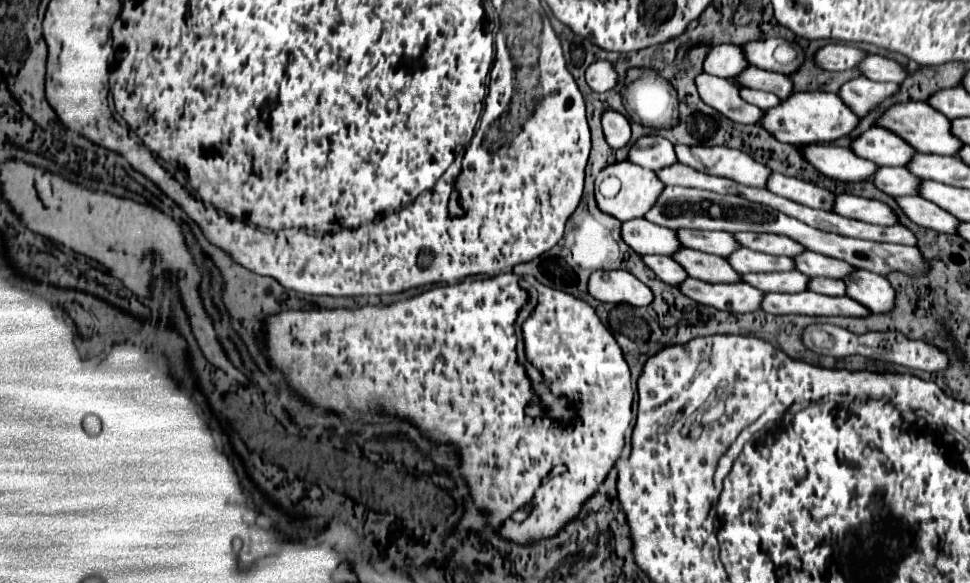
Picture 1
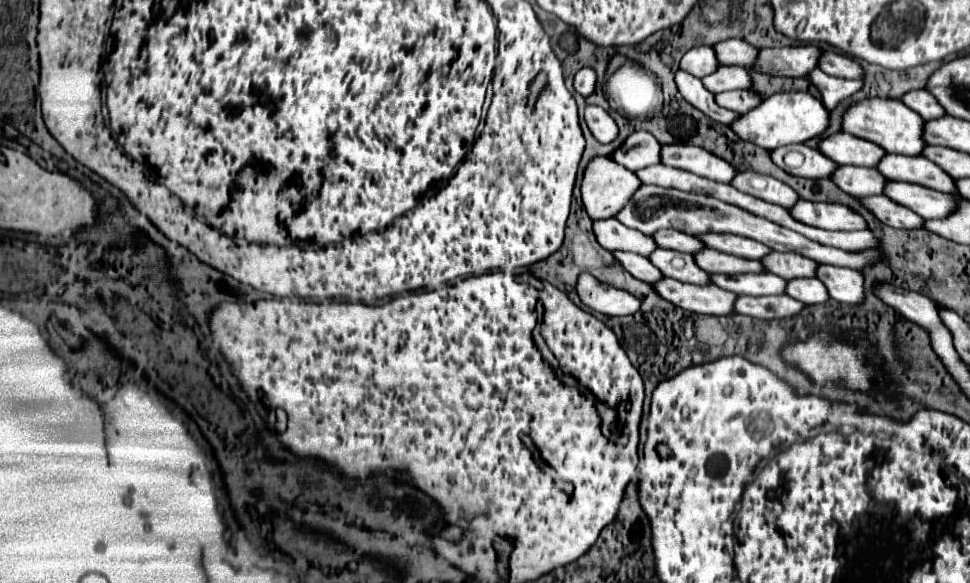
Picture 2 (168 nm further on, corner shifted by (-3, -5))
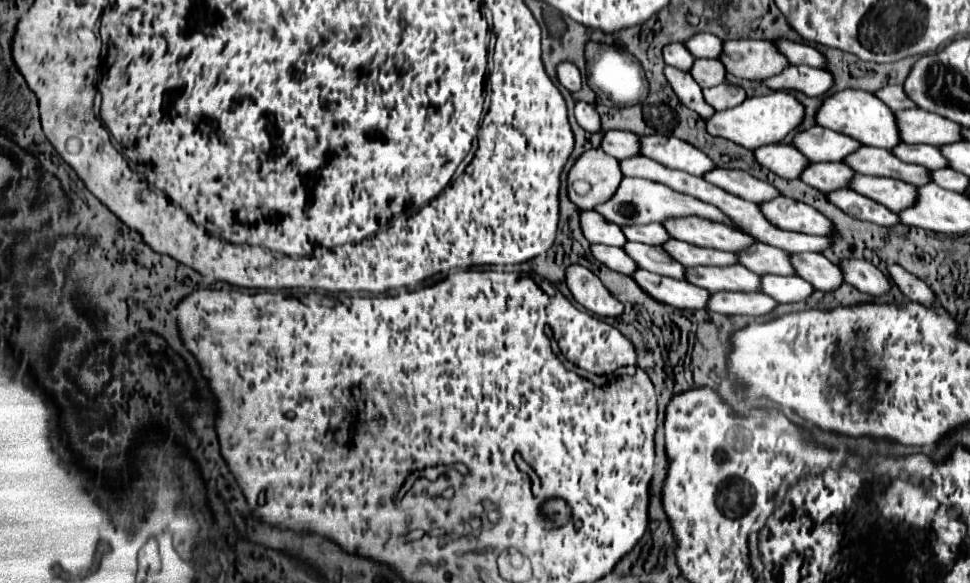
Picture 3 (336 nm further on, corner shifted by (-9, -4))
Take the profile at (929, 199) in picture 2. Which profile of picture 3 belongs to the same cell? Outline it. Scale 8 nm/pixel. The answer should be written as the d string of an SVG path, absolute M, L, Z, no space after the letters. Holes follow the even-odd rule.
M861 176L853 180L851 190L857 190L859 194L865 194L867 198L873 198L875 202L881 202L883 206L891 208L893 212L907 210L909 206L915 206L919 200L919 190L913 184L895 180L895 178L877 178L877 176Z

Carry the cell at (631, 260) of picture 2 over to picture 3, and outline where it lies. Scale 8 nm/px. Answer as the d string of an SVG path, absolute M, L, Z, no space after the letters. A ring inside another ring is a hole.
M593 244L591 246L591 252L593 252L593 256L599 262L603 262L605 266L609 266L615 272L621 272L621 274L631 276L639 268L637 262L633 258L629 258L629 254L623 248L605 246L605 244Z

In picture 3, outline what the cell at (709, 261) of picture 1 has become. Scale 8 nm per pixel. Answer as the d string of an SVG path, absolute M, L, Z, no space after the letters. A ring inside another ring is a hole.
M627 242L625 252L631 258L635 258L639 268L643 268L643 270L649 270L649 272L655 272L661 276L669 276L669 278L677 278L677 280L685 280L687 268L681 262L677 262L675 258L671 258L661 246Z

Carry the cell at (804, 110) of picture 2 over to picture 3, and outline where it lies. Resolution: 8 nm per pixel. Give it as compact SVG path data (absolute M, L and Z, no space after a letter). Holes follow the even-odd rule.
M771 92L767 96L747 98L741 106L715 112L715 116L707 120L707 130L709 134L727 138L749 150L755 150L755 148L767 146L767 142L779 144L787 134L795 132L803 124L803 118L805 118L805 106L795 96L787 92Z

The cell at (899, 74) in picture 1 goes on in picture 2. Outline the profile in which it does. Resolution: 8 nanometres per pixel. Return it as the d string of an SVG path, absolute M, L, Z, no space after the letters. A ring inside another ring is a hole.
M823 51L823 63L819 63L819 69L827 75L843 77L843 79L861 79L863 77L861 65L833 51Z

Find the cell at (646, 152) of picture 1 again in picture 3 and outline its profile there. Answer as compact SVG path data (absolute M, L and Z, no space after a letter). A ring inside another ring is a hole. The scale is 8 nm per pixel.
M611 130L605 134L601 142L601 150L609 156L615 156L617 160L641 156L641 138L633 132L623 130Z

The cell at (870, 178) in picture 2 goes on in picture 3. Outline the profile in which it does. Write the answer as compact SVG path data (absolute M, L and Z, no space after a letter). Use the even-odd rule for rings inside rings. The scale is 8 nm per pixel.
M821 162L821 164L813 164L809 170L805 170L805 174L801 174L803 182L809 182L809 186L817 186L817 190L821 192L833 192L833 190L841 190L841 188L849 188L851 180L857 176L857 172L853 168L849 168L845 162Z

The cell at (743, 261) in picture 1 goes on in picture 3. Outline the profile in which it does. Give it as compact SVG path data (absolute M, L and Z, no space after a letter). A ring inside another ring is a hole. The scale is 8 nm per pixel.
M681 240L665 242L663 248L673 258L677 258L677 262L681 262L687 268L691 268L691 266L731 266L731 264L739 264L739 256L733 254L733 252L701 248L701 246L681 242Z

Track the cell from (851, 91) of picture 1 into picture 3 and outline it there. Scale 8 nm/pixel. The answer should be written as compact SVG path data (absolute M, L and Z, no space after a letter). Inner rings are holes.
M791 66L785 74L777 74L777 78L769 78L765 82L771 90L799 90L807 96L823 96L833 86L833 74L827 70L813 70L809 66Z

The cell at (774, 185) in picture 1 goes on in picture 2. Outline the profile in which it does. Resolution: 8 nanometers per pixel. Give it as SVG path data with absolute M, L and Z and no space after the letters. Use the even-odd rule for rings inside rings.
M737 171L735 179L731 179L731 185L737 191L755 195L767 203L775 203L781 207L791 207L799 199L799 195L789 185L785 185L769 175L759 175L755 171Z

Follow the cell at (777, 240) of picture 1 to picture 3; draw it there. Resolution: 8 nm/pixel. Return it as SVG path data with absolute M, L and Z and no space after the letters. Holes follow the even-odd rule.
M681 218L665 222L665 226L669 234L673 234L673 238L701 248L717 248L737 254L755 244L753 236L729 226L721 226L717 222L705 222L703 218Z

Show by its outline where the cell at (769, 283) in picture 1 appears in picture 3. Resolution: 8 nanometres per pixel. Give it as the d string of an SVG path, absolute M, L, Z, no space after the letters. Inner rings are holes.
M695 266L687 268L687 280L711 292L761 292L761 276L747 270L745 266Z

